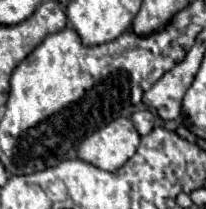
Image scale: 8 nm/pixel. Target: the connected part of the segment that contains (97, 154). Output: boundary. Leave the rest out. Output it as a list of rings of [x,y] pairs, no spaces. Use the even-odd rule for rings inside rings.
[[[116,118],[108,126],[104,126],[102,130],[96,130],[88,138],[84,138],[78,148],[78,154],[82,160],[86,160],[90,164],[94,164],[102,170],[114,172],[114,170],[118,170],[118,166],[124,166],[134,156],[138,146],[140,146],[140,134],[134,130],[132,120],[130,118]]]

